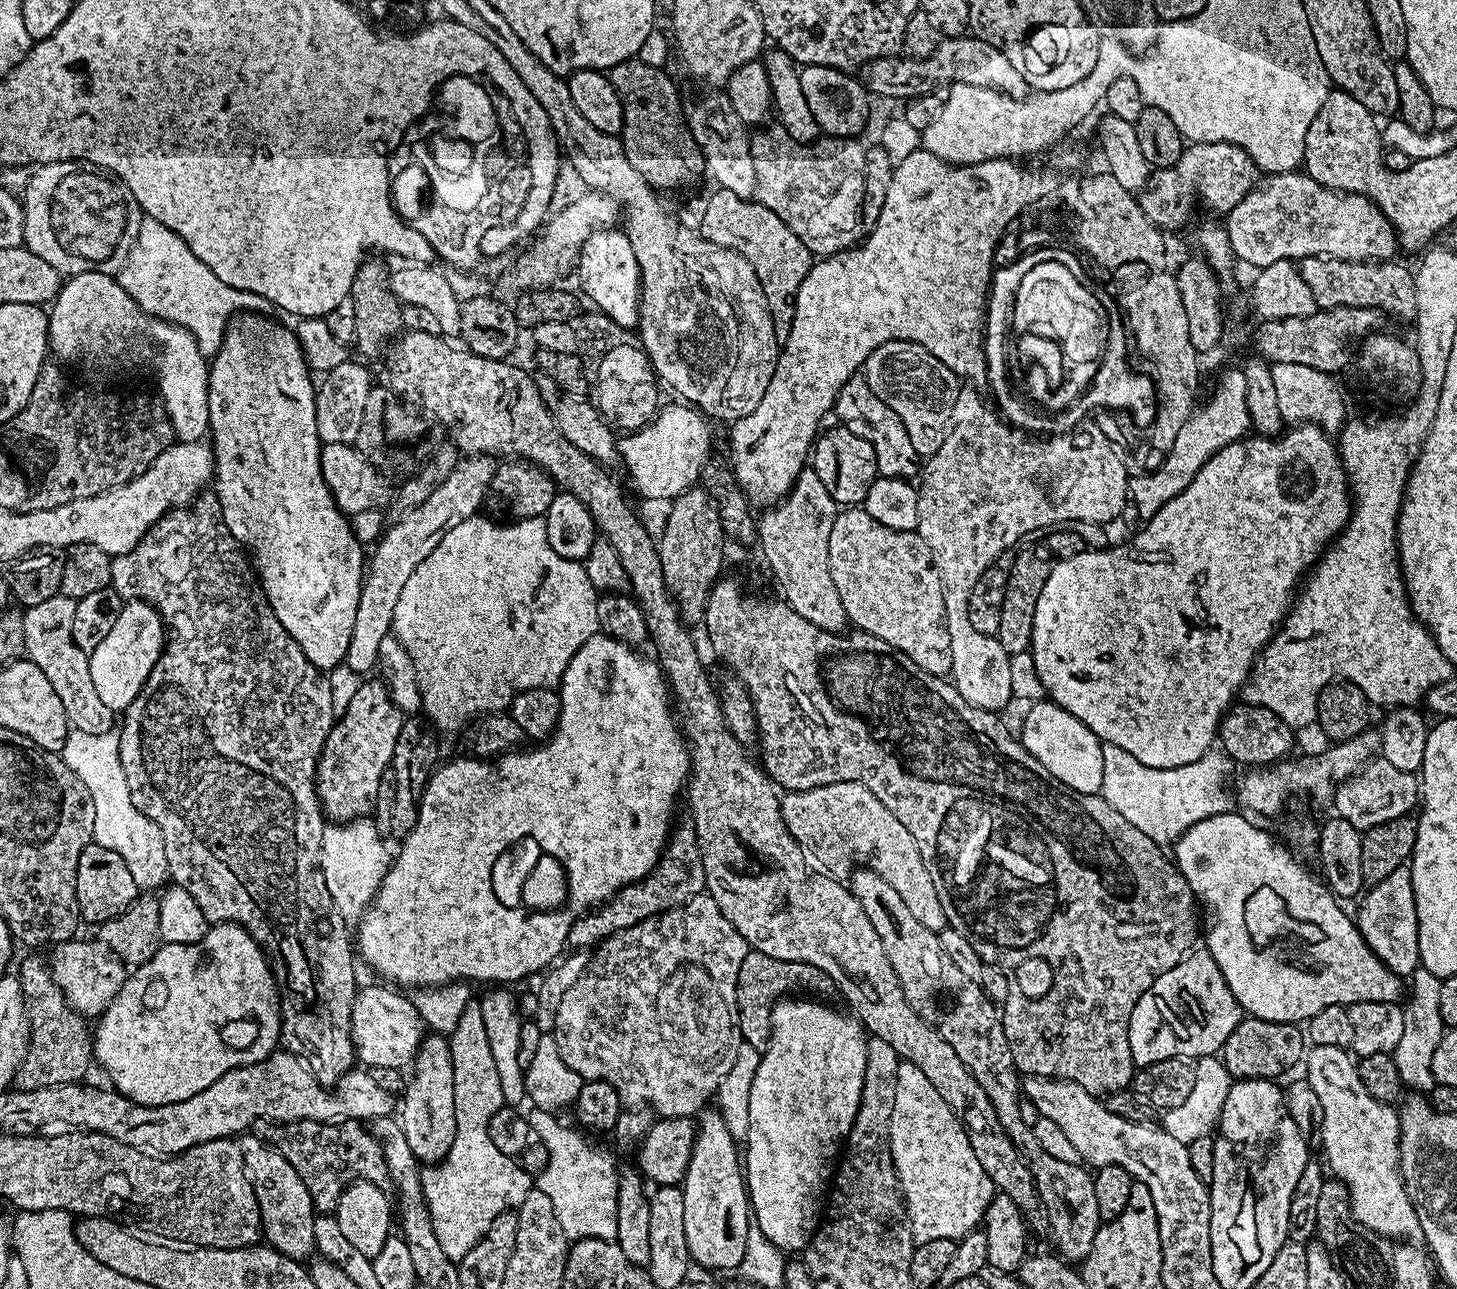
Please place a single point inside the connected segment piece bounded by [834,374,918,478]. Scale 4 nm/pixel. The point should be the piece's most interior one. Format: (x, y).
(857, 406)

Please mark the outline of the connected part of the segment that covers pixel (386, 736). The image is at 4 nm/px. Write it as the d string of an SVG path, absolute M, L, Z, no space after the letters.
M373 678L353 690L316 762L316 797L329 821L347 824L349 820L363 820L373 815L372 807L380 796L380 775L389 771L394 742L398 742L398 730L402 730L404 719L383 680Z

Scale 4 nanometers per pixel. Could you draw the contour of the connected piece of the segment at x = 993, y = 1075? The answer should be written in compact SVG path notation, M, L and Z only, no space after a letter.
M861 866L851 876L850 887L854 898L858 898L862 910L866 910L866 918L870 918L874 930L878 930L878 938L882 938L882 946L886 946L886 958L890 958L894 974L898 974L906 1002L910 1002L913 1010L938 1034L942 1034L946 1042L950 1042L954 1054L962 1058L962 1066L966 1066L966 1070L974 1074L978 1086L986 1090L986 1098L990 1098L990 1106L994 1106L998 1122L1002 1122L1002 1130L1006 1130L1010 1142L1027 1162L1038 1190L1040 1208L1048 1219L1048 1232L1056 1243L1055 1251L1065 1261L1082 1262L1090 1254L1094 1234L1098 1234L1102 1223L1098 1198L1094 1198L1093 1173L1083 1163L1062 1162L1046 1154L1032 1124L1024 1121L1024 1112L1020 1109L1022 1076L1016 1071L1014 1058L1010 1058L1001 1009L983 987L977 981L975 984L964 973L967 971L956 964L946 950L942 950L939 935L922 926L922 922L910 914L906 902L902 902L902 897L894 891L890 882L886 882L886 878Z

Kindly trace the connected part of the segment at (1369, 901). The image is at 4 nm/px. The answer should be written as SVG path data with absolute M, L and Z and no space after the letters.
M1398 867L1389 877L1373 885L1367 892L1361 897L1358 914L1355 913L1354 916L1357 928L1375 956L1392 973L1401 978L1408 978L1419 967L1420 962L1417 906L1414 902L1411 867Z

